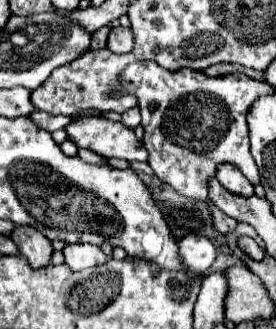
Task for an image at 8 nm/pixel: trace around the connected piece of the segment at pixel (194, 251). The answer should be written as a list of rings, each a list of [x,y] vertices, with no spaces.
[[[187,235],[179,241],[179,251],[181,257],[185,259],[185,263],[189,263],[189,267],[193,267],[193,271],[207,271],[215,257],[217,257],[217,247],[203,235]]]

